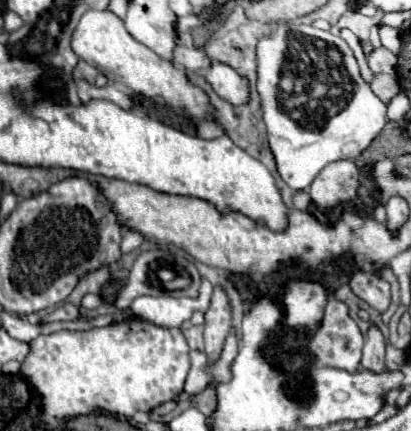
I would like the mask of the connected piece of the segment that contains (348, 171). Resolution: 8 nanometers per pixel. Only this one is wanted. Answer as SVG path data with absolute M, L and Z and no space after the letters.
M339 160L325 166L313 180L309 194L321 210L329 210L339 202L355 198L359 186L359 170L351 160Z

